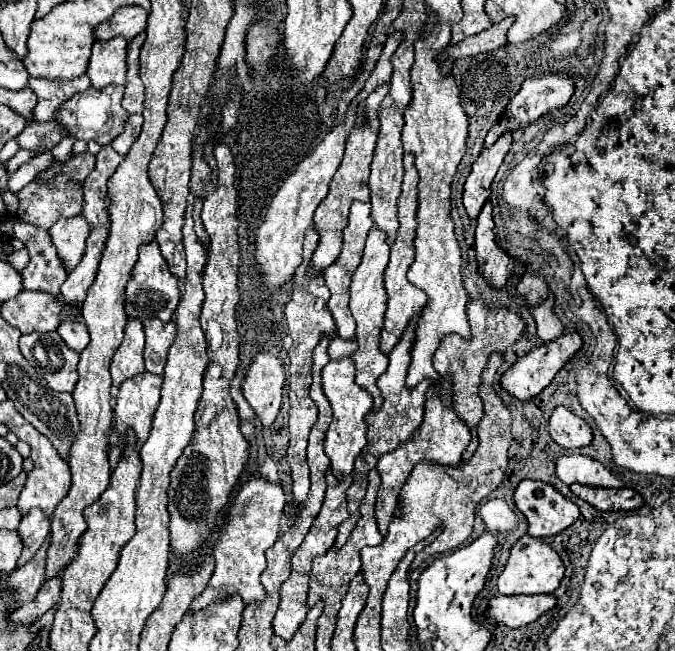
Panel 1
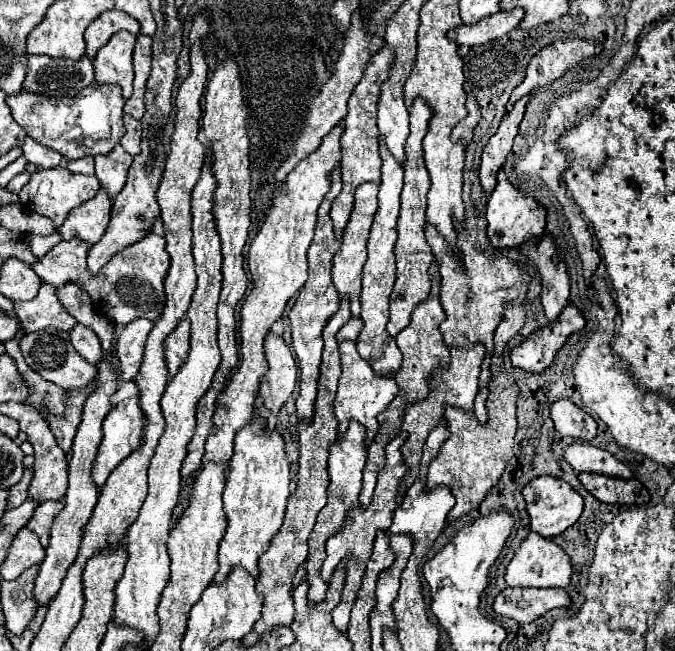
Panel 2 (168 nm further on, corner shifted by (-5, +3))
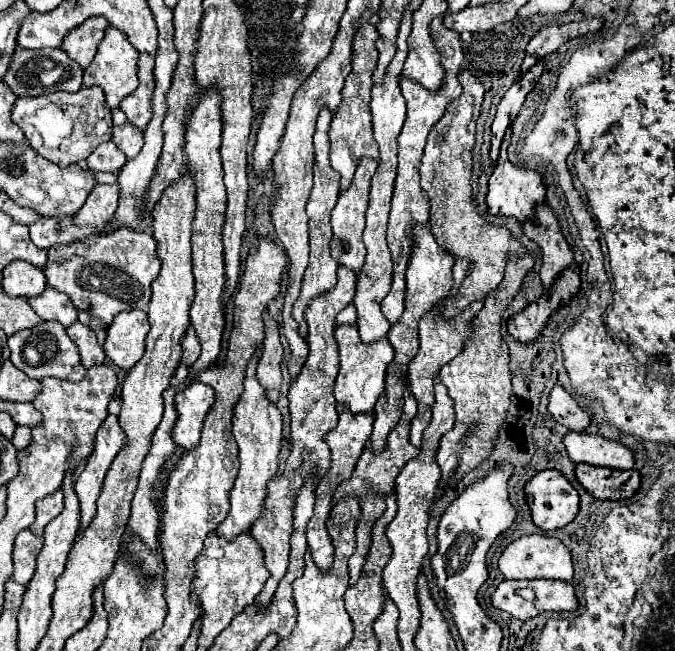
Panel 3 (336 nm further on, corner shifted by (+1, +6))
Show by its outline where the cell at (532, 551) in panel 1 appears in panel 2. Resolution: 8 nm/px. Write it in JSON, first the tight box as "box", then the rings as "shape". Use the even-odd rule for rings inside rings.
{"box":[506,532,572,588],"shape":[[[530,532],[506,568],[506,584],[510,588],[564,588],[570,582],[570,574],[572,566],[566,552],[550,538]]]}

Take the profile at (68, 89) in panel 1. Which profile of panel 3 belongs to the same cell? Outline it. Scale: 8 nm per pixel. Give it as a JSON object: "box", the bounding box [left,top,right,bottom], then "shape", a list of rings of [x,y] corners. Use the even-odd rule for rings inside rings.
{"box":[4,47,82,97],"shape":[[[16,47],[10,67],[4,75],[6,85],[18,95],[18,97],[38,97],[54,91],[68,91],[74,93],[82,87],[82,67],[74,63],[72,59],[66,59],[68,55],[62,49],[20,49]]]}

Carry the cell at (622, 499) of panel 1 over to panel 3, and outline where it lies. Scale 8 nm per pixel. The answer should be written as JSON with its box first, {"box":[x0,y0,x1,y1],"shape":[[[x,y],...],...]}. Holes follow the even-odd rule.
{"box":[576,465,640,499],"shape":[[[576,465],[578,483],[596,499],[630,499],[640,487],[638,471],[614,471],[608,467]]]}

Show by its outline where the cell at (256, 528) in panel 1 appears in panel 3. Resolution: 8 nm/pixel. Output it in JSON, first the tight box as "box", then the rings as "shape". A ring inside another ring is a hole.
{"box":[218,351,282,539],"shape":[[[258,351],[248,361],[246,377],[244,377],[244,391],[238,403],[234,405],[234,415],[232,415],[232,435],[238,443],[240,469],[238,469],[234,489],[230,493],[228,517],[218,525],[218,535],[226,539],[234,539],[236,535],[248,531],[254,519],[260,517],[264,509],[264,499],[266,499],[266,483],[278,471],[278,453],[282,447],[282,413],[266,397],[264,389],[256,381],[256,363],[258,363]]]}

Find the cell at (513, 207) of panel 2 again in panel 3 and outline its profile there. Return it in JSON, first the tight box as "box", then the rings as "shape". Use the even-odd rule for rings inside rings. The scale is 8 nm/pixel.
{"box":[486,129,546,221],"shape":[[[508,129],[506,131],[506,137],[504,137],[504,143],[500,147],[500,157],[496,161],[496,169],[490,177],[490,183],[488,183],[488,197],[486,197],[486,203],[488,203],[488,213],[492,215],[506,215],[506,217],[516,217],[518,221],[526,221],[526,219],[532,219],[534,217],[534,207],[538,203],[544,201],[544,195],[546,195],[546,185],[542,181],[542,175],[536,171],[536,169],[522,169],[522,167],[516,167],[508,155],[506,155],[506,149],[510,145],[510,135],[512,131]]]}

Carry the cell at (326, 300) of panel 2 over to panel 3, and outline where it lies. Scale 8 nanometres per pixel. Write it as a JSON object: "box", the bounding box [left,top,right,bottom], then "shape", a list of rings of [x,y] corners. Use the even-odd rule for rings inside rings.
{"box":[292,107,340,337],"shape":[[[324,107],[318,115],[318,123],[316,123],[316,133],[314,133],[314,149],[316,149],[316,159],[314,159],[314,187],[306,205],[306,213],[308,213],[308,227],[310,227],[310,263],[308,269],[304,271],[304,279],[302,279],[302,289],[300,289],[300,297],[294,303],[294,311],[292,317],[294,321],[298,321],[298,331],[302,333],[302,337],[306,337],[306,321],[304,321],[304,311],[310,303],[310,299],[314,299],[320,293],[326,293],[334,287],[336,283],[336,269],[338,263],[330,257],[330,237],[332,237],[332,227],[330,227],[330,213],[336,205],[338,193],[340,193],[340,175],[330,167],[330,159],[328,159],[328,151],[330,151],[330,143],[328,143],[328,127],[332,121],[332,113],[328,107]]]}

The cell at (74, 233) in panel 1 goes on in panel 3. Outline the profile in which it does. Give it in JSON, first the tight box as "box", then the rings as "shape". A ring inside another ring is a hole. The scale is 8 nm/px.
{"box":[76,185,118,229],"shape":[[[96,185],[88,195],[84,207],[76,213],[76,225],[92,225],[102,229],[108,219],[112,219],[118,207],[118,185]]]}

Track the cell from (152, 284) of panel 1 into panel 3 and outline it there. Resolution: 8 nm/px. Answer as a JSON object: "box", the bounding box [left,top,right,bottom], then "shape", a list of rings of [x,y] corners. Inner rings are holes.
{"box":[44,227,160,325],"shape":[[[128,227],[116,229],[108,235],[96,235],[94,239],[90,237],[84,243],[52,247],[48,251],[48,265],[44,267],[50,287],[66,293],[76,309],[88,311],[106,325],[110,325],[120,311],[146,309],[152,293],[150,283],[158,273],[160,259],[156,255],[154,237]]]}

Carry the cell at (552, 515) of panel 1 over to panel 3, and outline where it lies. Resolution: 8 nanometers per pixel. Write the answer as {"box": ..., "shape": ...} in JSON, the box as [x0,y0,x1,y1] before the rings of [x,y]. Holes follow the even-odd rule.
{"box":[526,469,578,529],"shape":[[[558,469],[532,477],[526,485],[526,501],[534,523],[544,529],[560,529],[578,515],[578,493]]]}

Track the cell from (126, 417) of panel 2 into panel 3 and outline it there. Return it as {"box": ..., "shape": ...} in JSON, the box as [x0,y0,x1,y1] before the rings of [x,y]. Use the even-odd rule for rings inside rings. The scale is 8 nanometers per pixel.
{"box":[74,415,126,533],"shape":[[[108,415],[108,419],[100,425],[96,433],[94,451],[88,457],[88,463],[74,485],[78,501],[80,501],[80,531],[78,533],[82,533],[88,527],[88,523],[94,519],[96,499],[100,495],[104,475],[124,445],[126,445],[126,435],[118,427],[118,417]]]}

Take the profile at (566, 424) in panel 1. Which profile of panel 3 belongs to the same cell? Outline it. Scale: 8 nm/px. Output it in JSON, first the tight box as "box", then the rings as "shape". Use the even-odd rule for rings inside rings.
{"box":[548,385,592,431],"shape":[[[560,385],[554,387],[552,393],[550,393],[548,411],[552,413],[552,417],[558,423],[562,423],[564,427],[568,427],[572,431],[584,431],[590,425],[590,419],[592,419],[592,413],[582,409],[578,405],[578,401]]]}

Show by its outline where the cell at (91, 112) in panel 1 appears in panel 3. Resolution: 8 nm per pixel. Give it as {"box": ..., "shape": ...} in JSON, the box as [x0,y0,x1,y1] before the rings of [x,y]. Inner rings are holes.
{"box":[12,87,112,167],"shape":[[[98,87],[75,93],[57,91],[40,97],[20,97],[12,111],[12,121],[24,131],[30,147],[44,159],[68,167],[84,161],[100,143],[112,137],[112,117],[104,93]]]}

